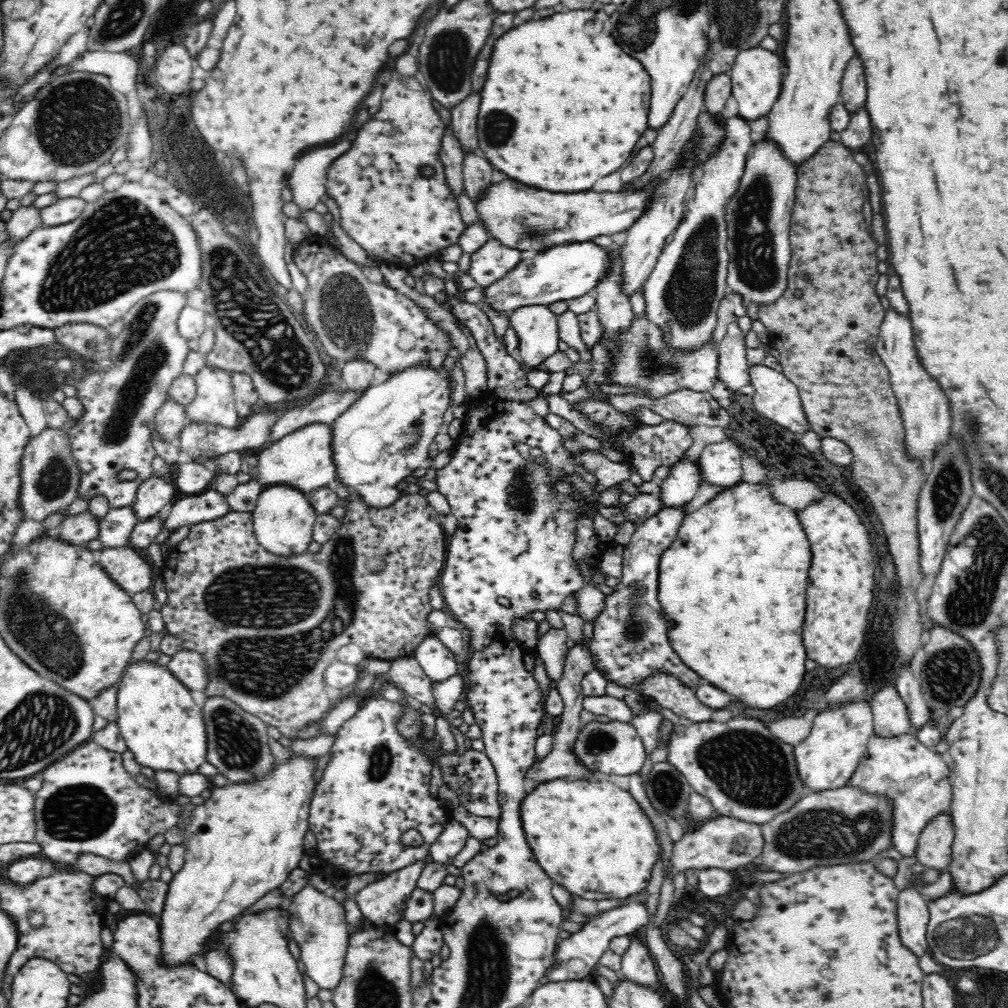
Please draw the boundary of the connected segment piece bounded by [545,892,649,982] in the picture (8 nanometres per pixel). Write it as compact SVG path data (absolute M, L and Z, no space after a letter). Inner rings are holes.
M646 892L643 893L628 898L626 906L604 911L600 918L588 922L588 924L582 926L580 931L570 934L569 938L560 940L556 944L554 964L548 968L545 974L548 981L564 982L565 980L580 980L593 976L593 970L596 966L598 967L598 960L606 950L609 950L609 942L612 941L612 938L625 935L632 937L635 931L649 924L648 912L646 911L645 904L643 904L646 899ZM572 958L578 958L578 972L570 970L570 966L568 966L572 962Z

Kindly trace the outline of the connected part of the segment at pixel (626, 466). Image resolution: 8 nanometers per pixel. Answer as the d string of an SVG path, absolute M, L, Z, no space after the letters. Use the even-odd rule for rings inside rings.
M584 450L574 454L585 470L597 478L599 490L605 490L610 486L628 480L632 463L626 461L612 462L598 451Z

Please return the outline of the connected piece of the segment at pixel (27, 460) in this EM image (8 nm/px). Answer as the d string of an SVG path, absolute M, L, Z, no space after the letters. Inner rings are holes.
M47 427L38 436L31 438L21 462L23 488L19 504L24 510L24 519L44 521L56 511L72 507L73 502L79 497L81 476L77 462L72 455L72 443L66 427Z

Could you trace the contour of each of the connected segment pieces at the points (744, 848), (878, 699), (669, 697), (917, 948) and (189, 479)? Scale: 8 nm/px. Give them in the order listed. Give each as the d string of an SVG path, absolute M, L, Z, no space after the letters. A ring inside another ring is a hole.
M715 815L698 827L687 830L680 841L674 843L672 850L672 870L679 873L684 869L722 868L735 871L740 868L752 868L752 862L762 855L765 843L763 824L744 822L730 816Z
M888 683L873 695L869 704L873 716L874 735L895 737L910 733L908 707L900 699L896 687Z
M664 673L646 679L641 684L640 693L646 702L657 702L684 718L686 723L710 722L716 712L696 696L695 689L682 685L676 677Z
M919 884L899 893L897 900L897 926L904 947L920 958L927 952L929 924L927 899L920 895Z
M192 461L174 468L174 484L186 495L198 495L209 489L215 475L211 466Z

